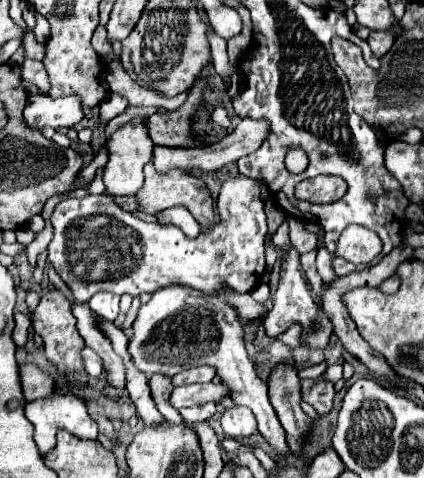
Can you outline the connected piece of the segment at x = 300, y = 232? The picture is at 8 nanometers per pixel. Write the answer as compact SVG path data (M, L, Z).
M289 218L289 236L291 236L291 244L295 250L301 250L301 252L311 252L317 248L317 236L307 232L299 220L295 218Z

